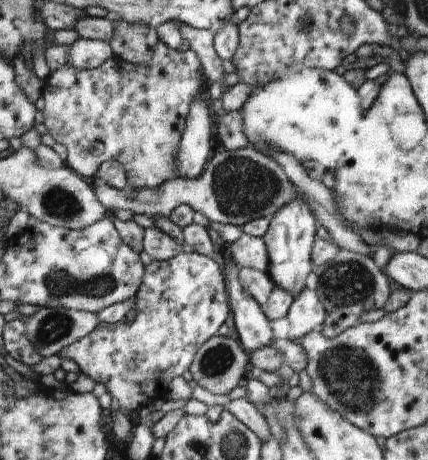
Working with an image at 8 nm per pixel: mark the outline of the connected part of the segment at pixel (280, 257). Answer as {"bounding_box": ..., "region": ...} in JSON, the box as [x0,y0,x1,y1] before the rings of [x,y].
{"bounding_box":[263,196,317,299],"region":[[[299,196],[270,218],[267,233],[263,236],[269,253],[269,272],[266,274],[273,280],[275,286],[289,292],[294,299],[303,292],[306,277],[312,272],[313,258],[310,258],[310,254],[313,254],[312,244],[317,221],[314,215],[309,203]]]}

